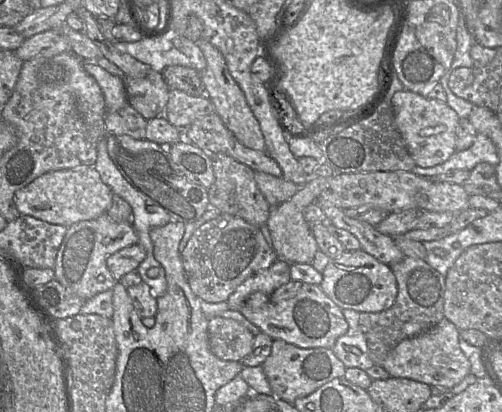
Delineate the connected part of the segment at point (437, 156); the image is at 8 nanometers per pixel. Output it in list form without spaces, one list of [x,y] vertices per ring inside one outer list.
[[[401,90],[393,95],[391,103],[396,126],[416,166],[433,167],[442,164],[456,152],[457,126],[460,117],[446,102]]]

